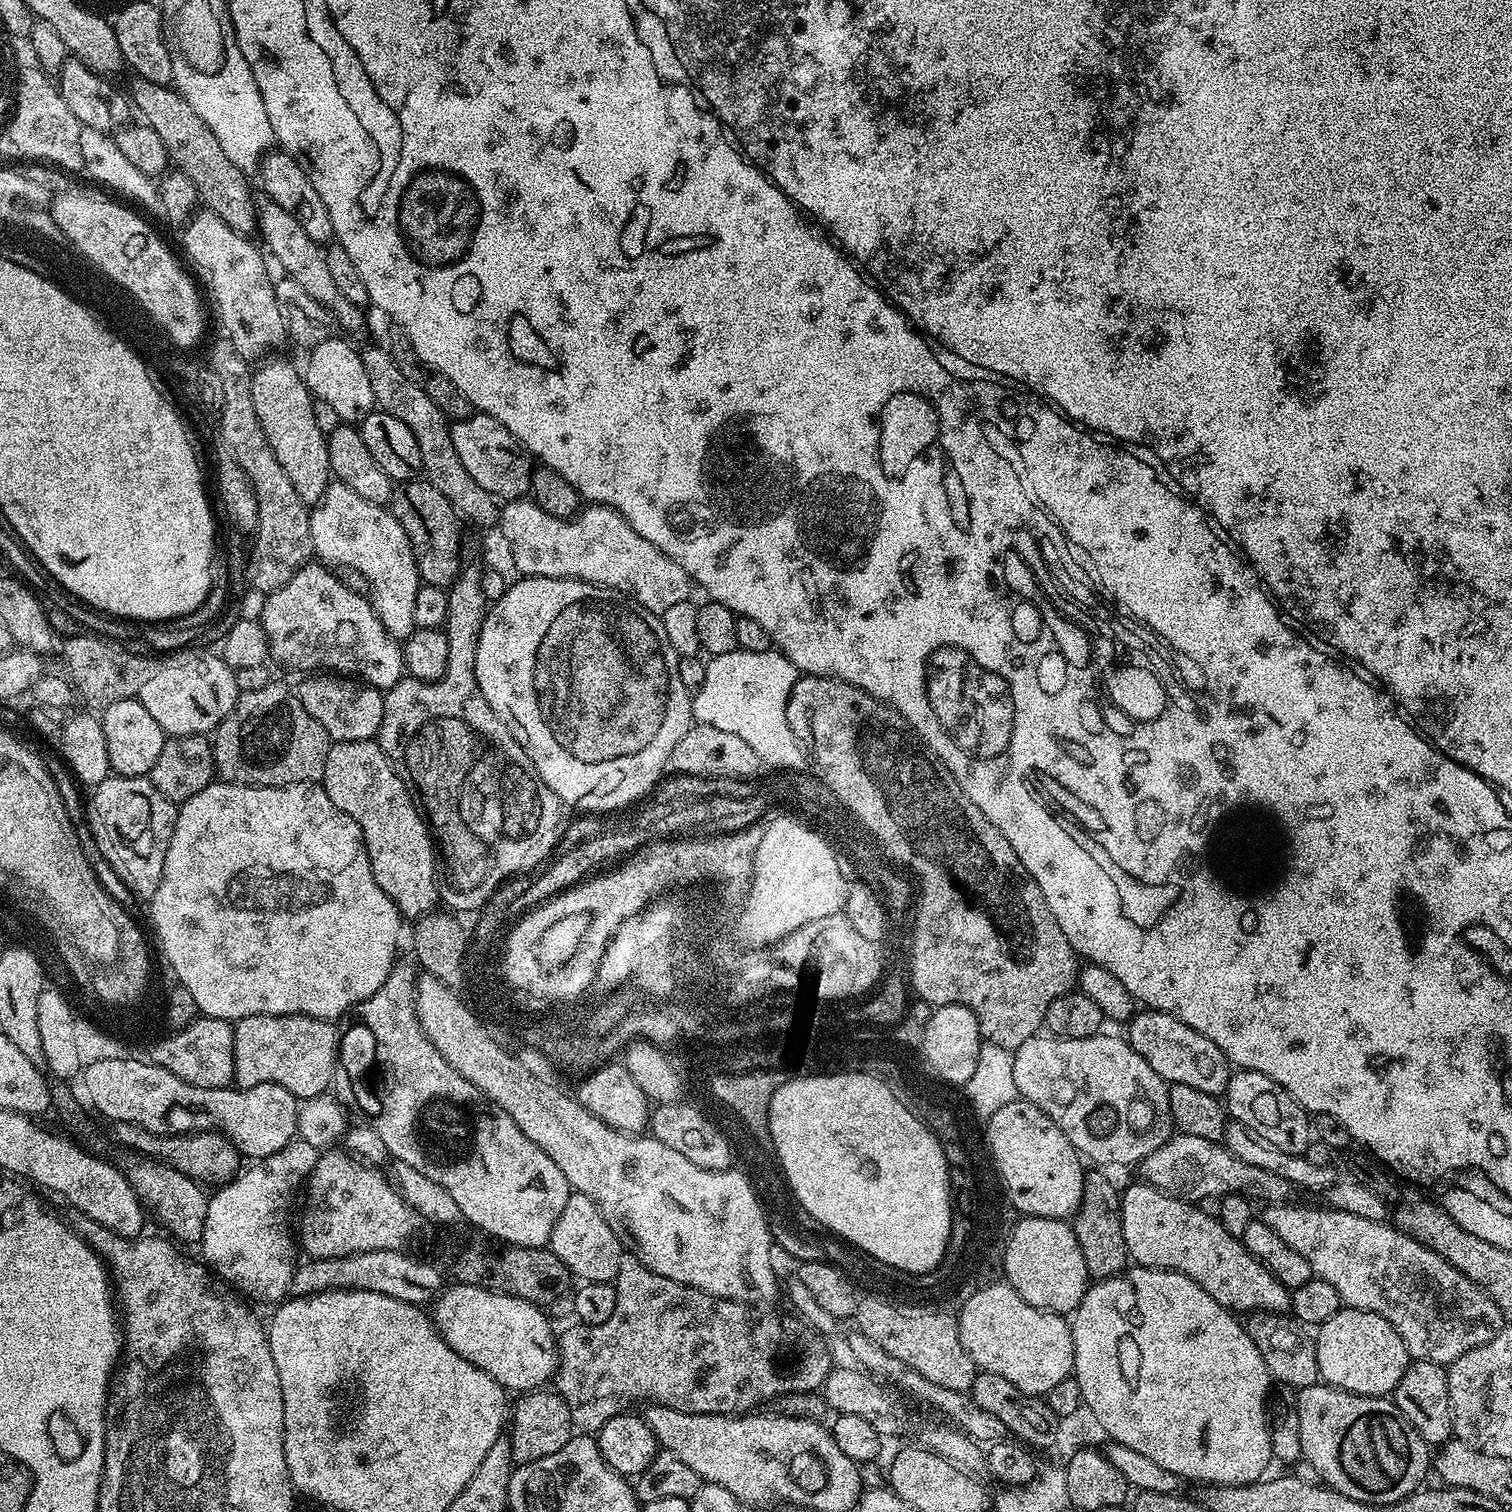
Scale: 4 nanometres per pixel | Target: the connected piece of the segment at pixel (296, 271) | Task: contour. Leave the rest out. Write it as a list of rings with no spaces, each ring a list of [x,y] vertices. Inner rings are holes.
[[[263,194],[257,195],[255,202],[258,236],[264,239],[263,247],[267,249],[270,256],[272,251],[273,258],[288,271],[285,272],[287,279],[298,282],[298,286],[302,286],[302,290],[306,290],[306,294],[310,294],[314,302],[327,308],[339,327],[341,324],[348,332],[358,331],[364,324],[364,316],[360,313],[363,312],[361,305],[347,300],[338,290],[338,286],[334,286],[334,278],[330,278],[330,270],[326,270],[324,248],[316,244],[314,238],[310,238],[310,234],[306,234],[302,222],[298,222],[298,218],[290,214],[290,210],[282,210],[282,206],[278,206]]]

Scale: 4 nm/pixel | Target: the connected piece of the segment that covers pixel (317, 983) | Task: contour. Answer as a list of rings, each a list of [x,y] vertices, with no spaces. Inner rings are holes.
[[[213,782],[202,790],[198,790],[198,794],[194,794],[194,798],[183,801],[176,809],[176,825],[174,826],[174,834],[170,838],[170,850],[166,850],[166,866],[162,866],[162,878],[158,882],[158,890],[154,890],[150,907],[152,907],[152,928],[156,931],[156,940],[160,943],[160,952],[164,955],[165,962],[172,967],[172,972],[176,975],[175,983],[190,990],[191,997],[196,1001],[200,1014],[213,1016],[219,1020],[235,1022],[251,1016],[313,1016],[315,1020],[339,1021],[356,1004],[368,1000],[383,986],[392,965],[398,960],[396,943],[400,940],[400,923],[402,923],[400,911],[396,909],[395,902],[384,893],[382,886],[378,886],[378,882],[374,882],[374,874],[370,870],[370,862],[368,861],[368,852],[364,849],[364,835],[358,822],[354,822],[354,818],[350,818],[350,814],[342,814],[342,810],[338,810],[338,806],[334,806],[334,802],[330,802],[323,783],[320,782],[315,784],[298,782],[297,784],[287,784],[281,788],[258,788],[251,784]]]

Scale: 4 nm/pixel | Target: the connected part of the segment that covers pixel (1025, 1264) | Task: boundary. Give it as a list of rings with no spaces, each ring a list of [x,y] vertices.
[[[1021,1215],[1012,1225],[1012,1233],[1004,1251],[1003,1279],[1030,1306],[1038,1306],[1043,1312],[1071,1314],[1082,1302],[1090,1287],[1090,1277],[1086,1270],[1086,1258],[1082,1258],[1082,1246],[1074,1234],[1068,1220],[1055,1220],[1041,1216]]]

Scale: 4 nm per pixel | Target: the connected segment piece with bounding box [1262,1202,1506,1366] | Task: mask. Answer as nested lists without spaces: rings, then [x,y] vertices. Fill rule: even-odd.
[[[1295,1203],[1269,1204],[1262,1212],[1262,1219],[1270,1230],[1298,1250],[1306,1262],[1310,1262],[1315,1279],[1325,1280],[1338,1290],[1341,1301],[1347,1307],[1366,1310],[1386,1318],[1402,1338],[1412,1360],[1425,1360],[1449,1365],[1466,1350],[1474,1350],[1490,1338],[1497,1336],[1506,1326],[1504,1316],[1494,1301],[1470,1278],[1466,1278],[1446,1258],[1430,1250],[1422,1242],[1407,1236],[1388,1222],[1370,1222],[1370,1218],[1358,1218],[1358,1214],[1346,1214],[1327,1206],[1320,1208],[1295,1208]]]

